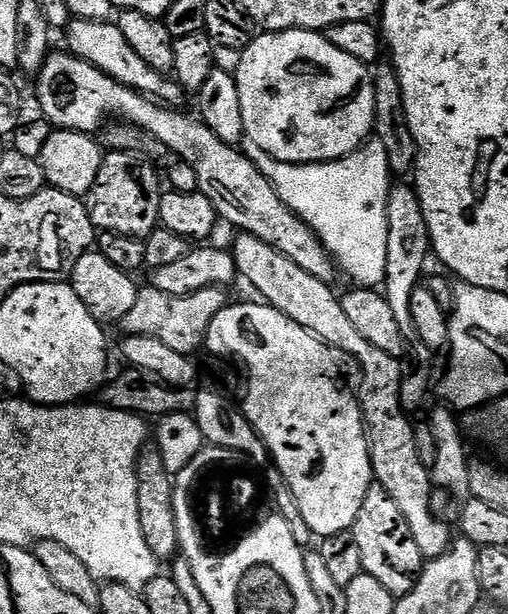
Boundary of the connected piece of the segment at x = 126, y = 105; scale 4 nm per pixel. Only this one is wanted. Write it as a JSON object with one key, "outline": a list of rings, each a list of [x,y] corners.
{"outline":[[[50,53],[45,58],[45,64],[35,76],[37,103],[41,106],[40,114],[48,119],[54,128],[63,131],[97,133],[106,123],[120,121],[135,125],[139,129],[159,137],[159,141],[163,141],[163,145],[167,145],[167,149],[171,149],[177,154],[180,162],[191,165],[191,168],[195,169],[198,190],[203,193],[203,197],[207,197],[207,201],[211,201],[211,205],[215,205],[218,216],[224,222],[226,219],[231,226],[238,227],[236,229],[238,232],[259,237],[259,241],[271,245],[271,249],[275,249],[280,255],[287,257],[287,261],[295,261],[295,265],[299,265],[299,269],[305,270],[306,273],[311,273],[311,277],[319,277],[319,281],[330,285],[336,284],[339,268],[336,263],[331,261],[329,250],[321,244],[321,238],[285,204],[271,185],[271,181],[267,181],[267,177],[263,177],[260,169],[245,156],[244,150],[238,149],[234,144],[219,141],[219,137],[215,137],[215,133],[211,133],[211,129],[207,129],[207,125],[202,123],[200,118],[193,116],[192,119],[191,116],[177,111],[181,109],[170,109],[158,100],[141,95],[119,81],[107,77],[107,73],[103,73],[87,61],[77,58],[76,55],[64,54]]]}

